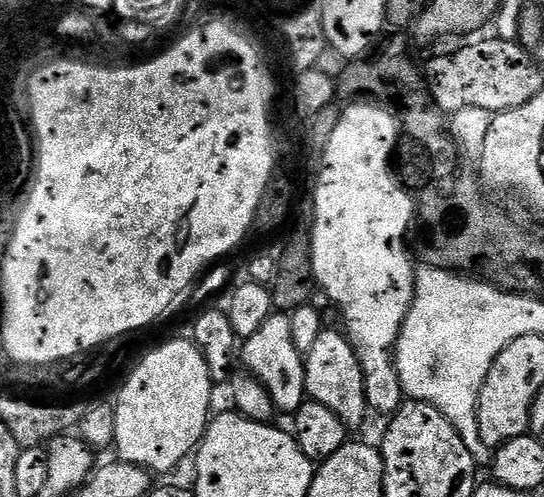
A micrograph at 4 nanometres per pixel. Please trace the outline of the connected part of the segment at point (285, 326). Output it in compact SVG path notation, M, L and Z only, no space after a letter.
M272 314L268 318L268 322L264 322L264 326L260 326L260 330L256 330L256 334L245 337L244 343L240 348L240 360L246 363L245 371L253 376L264 386L264 390L271 396L275 409L279 413L287 412L293 414L297 412L298 407L305 404L308 397L305 388L305 370L306 362L304 353L296 350L296 342L292 342L292 326L290 325L289 315Z

